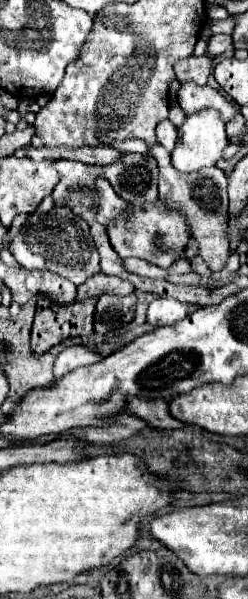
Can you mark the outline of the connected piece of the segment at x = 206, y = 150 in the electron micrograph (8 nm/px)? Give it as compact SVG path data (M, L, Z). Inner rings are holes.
M200 111L190 115L178 129L178 143L172 151L172 165L180 173L194 173L204 167L216 167L228 145L226 129L218 111Z

